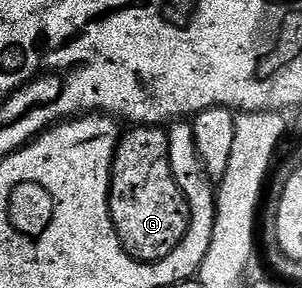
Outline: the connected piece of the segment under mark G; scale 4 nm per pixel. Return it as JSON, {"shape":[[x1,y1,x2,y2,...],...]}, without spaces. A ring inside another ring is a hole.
{"shape":[[138,125,129,128,116,146,108,188,111,223,119,243,132,259,140,263,164,260,189,231,188,199,173,176,169,137,160,128]]}

